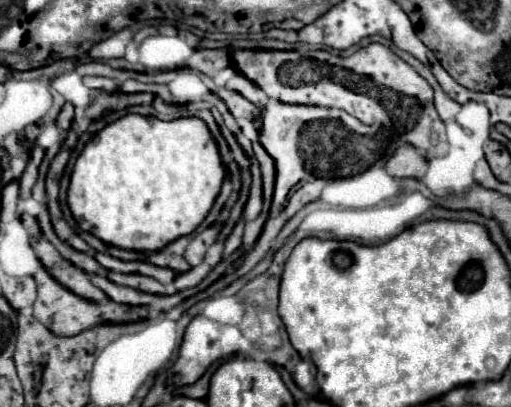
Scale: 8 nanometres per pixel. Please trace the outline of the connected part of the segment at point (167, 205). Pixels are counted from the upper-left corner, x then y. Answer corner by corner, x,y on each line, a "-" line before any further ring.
125,115
101,129
77,157
67,203
79,227
103,243
131,251
159,251
171,241
193,233
203,223
223,179
225,165
205,121
197,117
161,121
157,117

